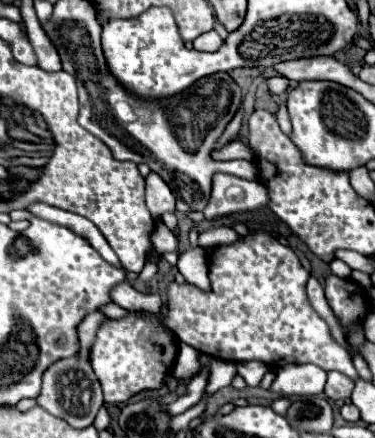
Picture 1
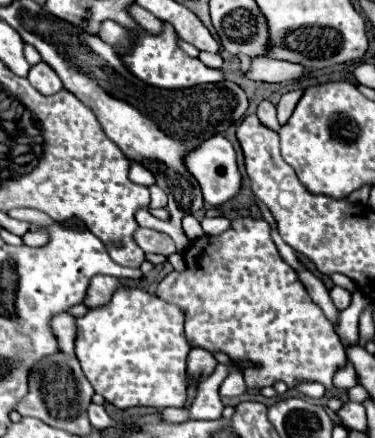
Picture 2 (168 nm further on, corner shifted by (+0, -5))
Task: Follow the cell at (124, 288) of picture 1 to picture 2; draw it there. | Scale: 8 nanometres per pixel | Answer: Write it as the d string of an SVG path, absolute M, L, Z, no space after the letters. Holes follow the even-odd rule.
M93 276L93 280L89 282L89 292L83 300L83 304L87 308L99 308L105 306L113 292L119 288L119 280L113 276Z

